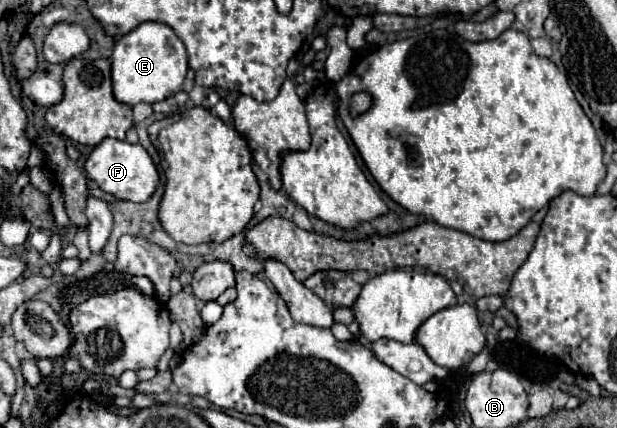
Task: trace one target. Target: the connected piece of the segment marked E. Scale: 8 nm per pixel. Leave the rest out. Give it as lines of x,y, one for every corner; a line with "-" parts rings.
145,21
127,35
123,35
111,55
111,75
113,75
113,95
117,101
135,103
155,103
163,101
181,91
187,75
187,51
183,41
165,23

